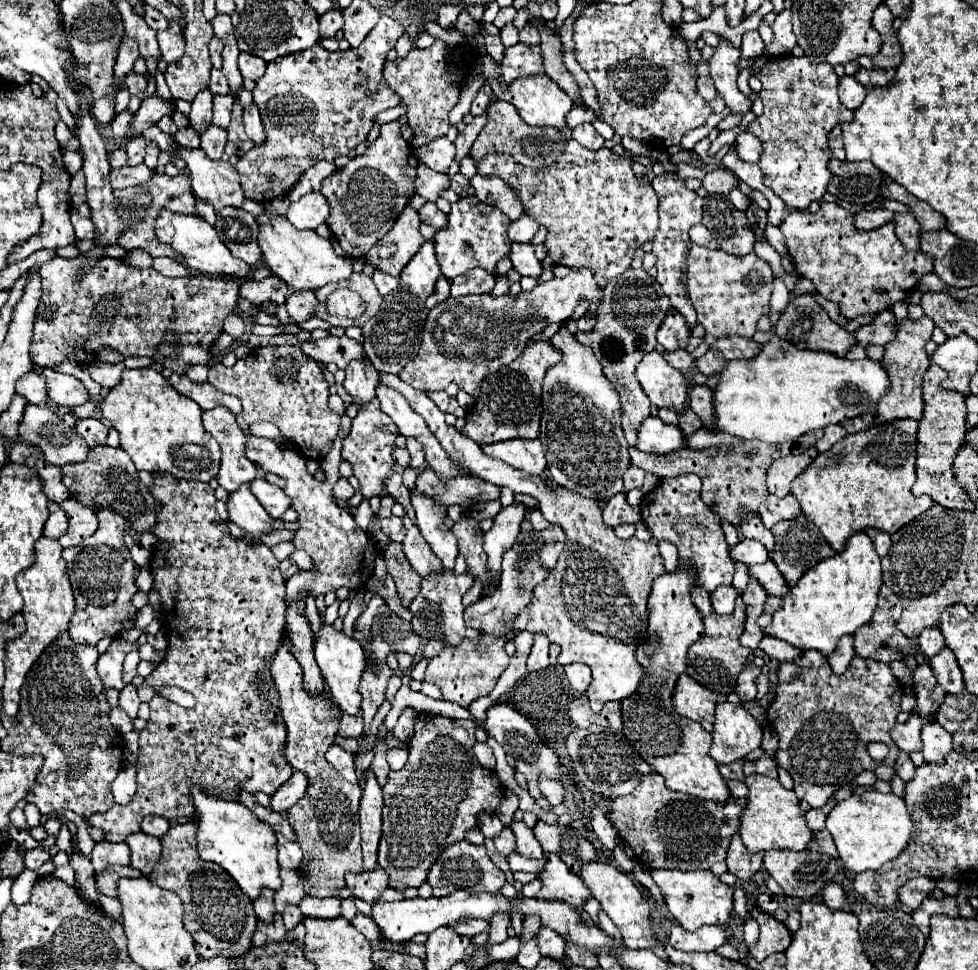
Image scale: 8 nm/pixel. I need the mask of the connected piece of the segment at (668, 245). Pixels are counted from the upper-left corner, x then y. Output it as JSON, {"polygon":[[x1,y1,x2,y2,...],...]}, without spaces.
{"polygon":[[664,174,664,176,656,176,652,180,652,188,658,196,658,214,660,214,660,226,658,226,658,232,652,240,654,248,652,252,656,254,656,268,658,268,658,284,662,286,664,294,668,294,672,306,682,312,682,316,686,318,688,326,694,328,696,324,696,310,686,294,686,266,688,266,688,250,692,248,692,242,688,238,688,230,698,224,702,220,702,198,688,190,684,186,682,180,676,178,676,174]]}

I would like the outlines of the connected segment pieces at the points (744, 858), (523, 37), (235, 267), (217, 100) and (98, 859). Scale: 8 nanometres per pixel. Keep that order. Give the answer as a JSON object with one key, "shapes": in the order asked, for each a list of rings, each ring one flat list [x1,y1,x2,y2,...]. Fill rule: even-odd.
{"shapes":[[[734,834,732,836,726,862,728,862,728,870,732,874,736,874,738,878,742,878,742,880,750,880,752,878,754,872,752,872,752,866,750,866,750,852,742,844,740,834]],[[526,24,526,28,520,32,520,42,524,42,524,44,530,44,530,46,534,46,534,44,540,44,538,30,534,30,534,26]],[[162,208,156,222,154,222,156,238,164,244,168,244,176,254,182,256,184,264,192,270,204,272,208,276,218,276,218,274,230,274,236,278,246,278,250,274,250,266,238,258,232,256,232,252,224,246,224,242,218,238,214,226,210,226,204,218,194,216,194,214,178,214,168,208]],[[216,94,214,96,214,120,212,120,212,124,218,124,218,126,226,128,230,124,232,104,234,104,234,98,232,96]],[[98,842,92,850,92,864,94,872,104,872,108,866,120,864,120,866,130,866,130,850,128,846,122,844,110,844,110,842]]]}

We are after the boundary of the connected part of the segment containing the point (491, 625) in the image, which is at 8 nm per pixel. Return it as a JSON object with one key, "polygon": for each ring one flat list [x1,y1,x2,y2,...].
{"polygon":[[550,524,542,532,520,534,518,540,514,542,514,546,510,550,506,550,506,554,502,556,502,576,500,576,502,582,500,582,498,590,486,598,480,598,478,602,474,602,466,608,466,614,464,614,466,626,474,628,482,634,490,634,494,638,504,636,506,640,512,640,514,638,512,626,514,626,516,616,520,616,530,606,530,602,534,598,534,588,550,576,560,552,564,550,564,544,566,544,566,534,557,524]]}

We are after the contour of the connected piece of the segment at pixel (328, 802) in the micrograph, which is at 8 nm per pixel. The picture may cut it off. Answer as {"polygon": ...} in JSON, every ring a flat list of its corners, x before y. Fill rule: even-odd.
{"polygon":[[288,634,280,642,280,648,272,658,270,672,280,696,280,712,288,732,286,758,292,768,302,770,308,776,306,794,288,810,286,816,298,834,298,844,304,850,304,860,298,868,298,874,304,882,304,890,308,896,338,896,340,890,346,888,346,874,360,874,364,870,358,826,358,804,362,792,358,784,346,782,324,758,328,746,336,740,342,710,328,690,324,690,316,698,304,690,304,672,292,654]]}

